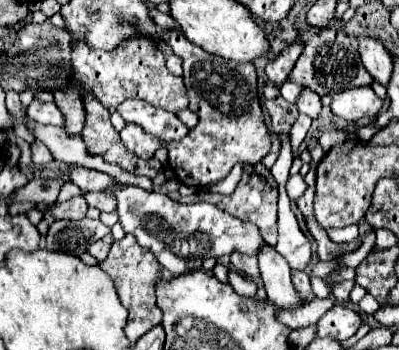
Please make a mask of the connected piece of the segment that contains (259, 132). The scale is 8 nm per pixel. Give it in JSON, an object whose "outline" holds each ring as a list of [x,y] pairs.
{"outline":[[[179,29],[163,31],[163,41],[183,59],[183,81],[189,93],[189,109],[197,113],[199,123],[177,141],[163,141],[129,123],[121,131],[123,145],[141,159],[149,159],[153,157],[153,151],[165,147],[175,177],[189,185],[217,183],[227,177],[235,163],[259,163],[269,153],[271,137],[259,107],[257,73],[253,63],[235,63],[211,55],[187,41]]]}

